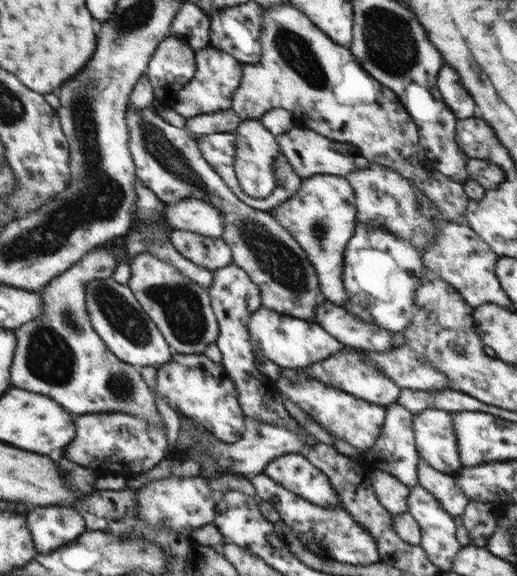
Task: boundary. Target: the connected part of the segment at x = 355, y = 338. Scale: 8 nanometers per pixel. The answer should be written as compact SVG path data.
M330 301L317 309L316 321L327 333L343 342L343 345L376 352L393 348L393 331L378 327L370 320L360 319Z

